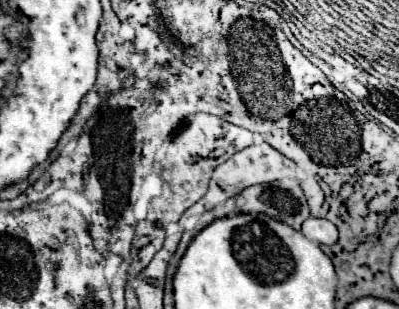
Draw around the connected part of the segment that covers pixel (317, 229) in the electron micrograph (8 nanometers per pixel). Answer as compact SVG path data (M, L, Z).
M307 218L307 222L303 222L301 234L315 244L335 244L337 242L337 226L331 224L329 220Z

